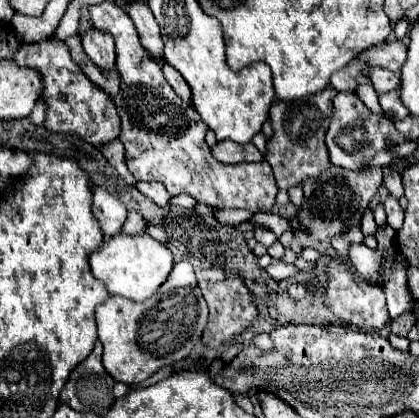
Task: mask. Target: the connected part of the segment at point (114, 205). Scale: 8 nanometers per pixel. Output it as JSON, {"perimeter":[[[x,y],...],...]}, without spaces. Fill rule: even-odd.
{"perimeter":[[[97,186],[93,188],[93,216],[99,220],[103,238],[107,240],[121,232],[127,218],[127,208],[121,204],[119,198],[111,196],[105,188]]]}

